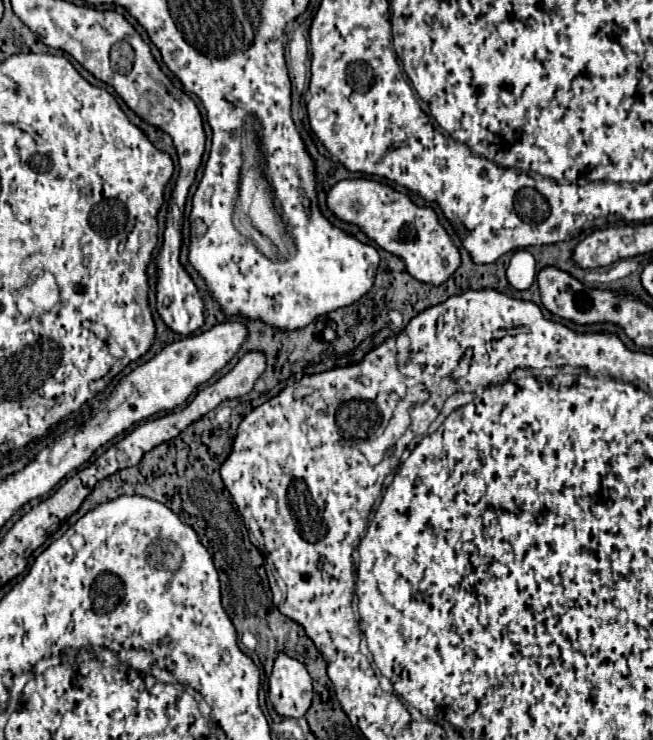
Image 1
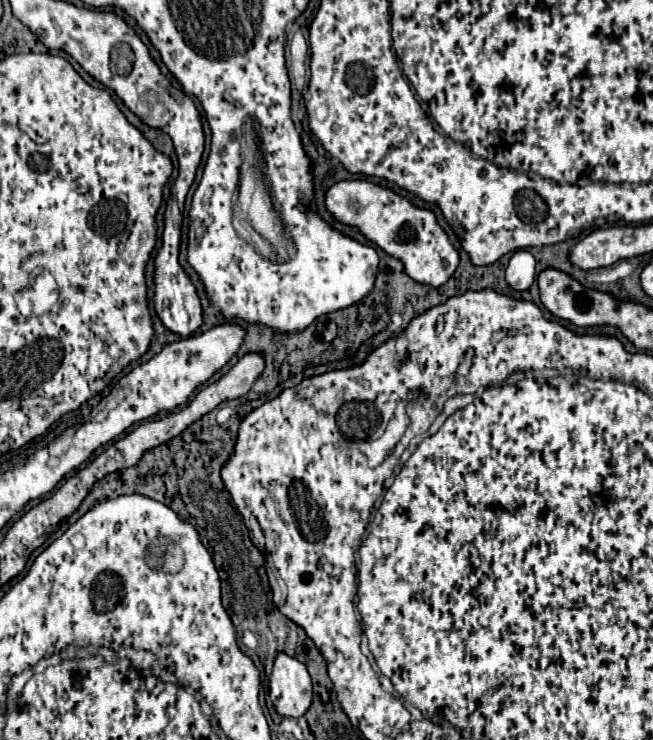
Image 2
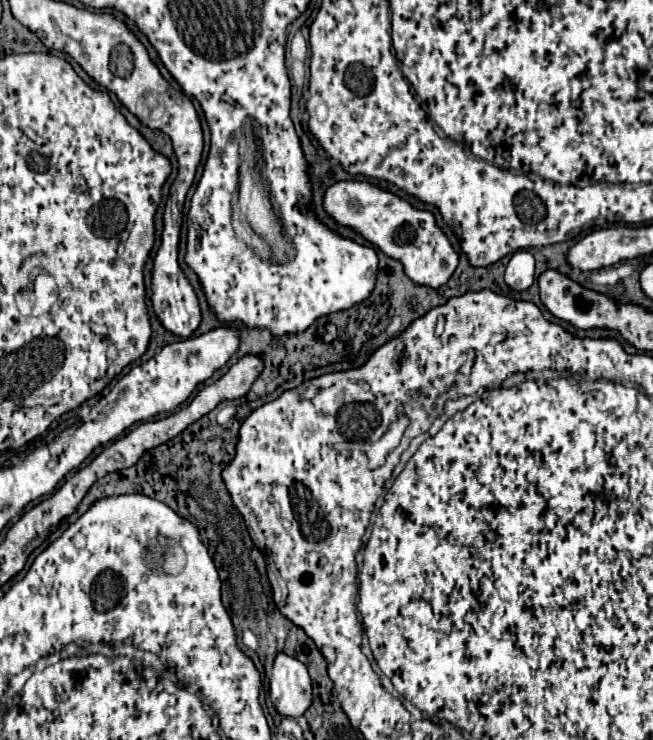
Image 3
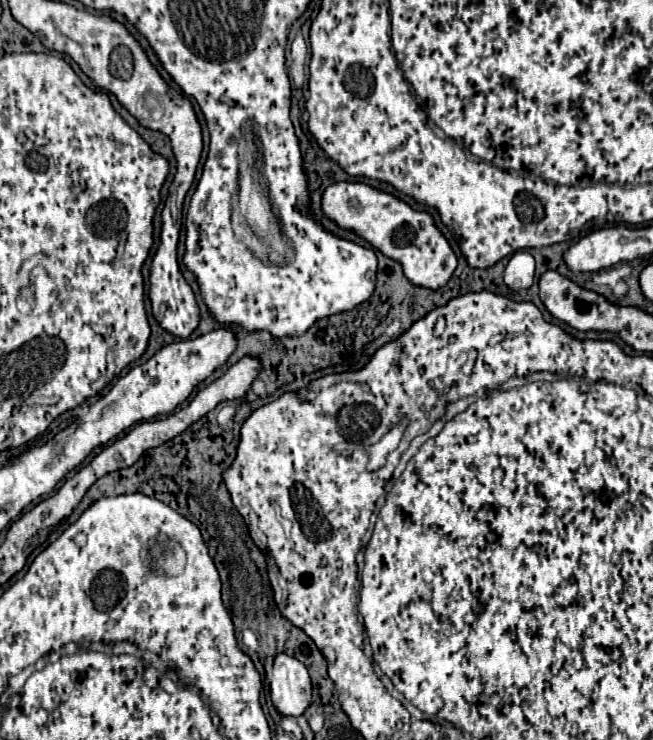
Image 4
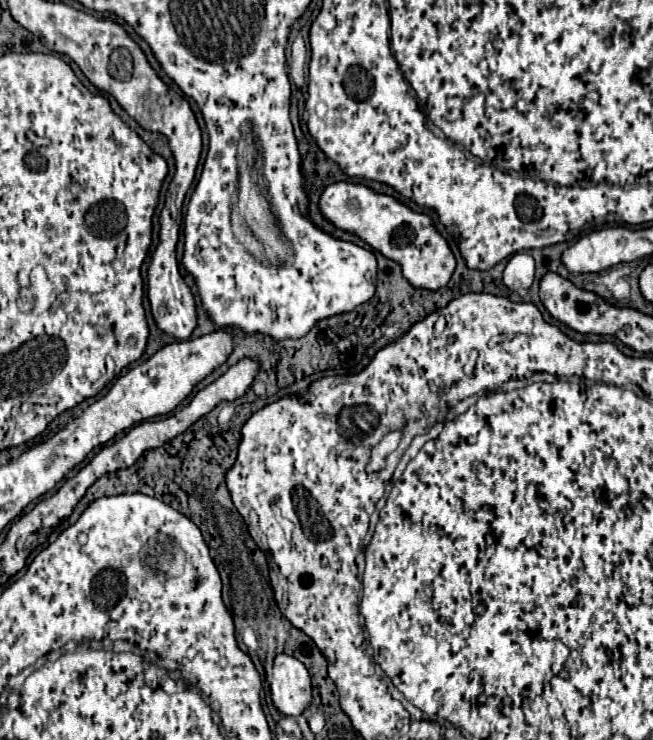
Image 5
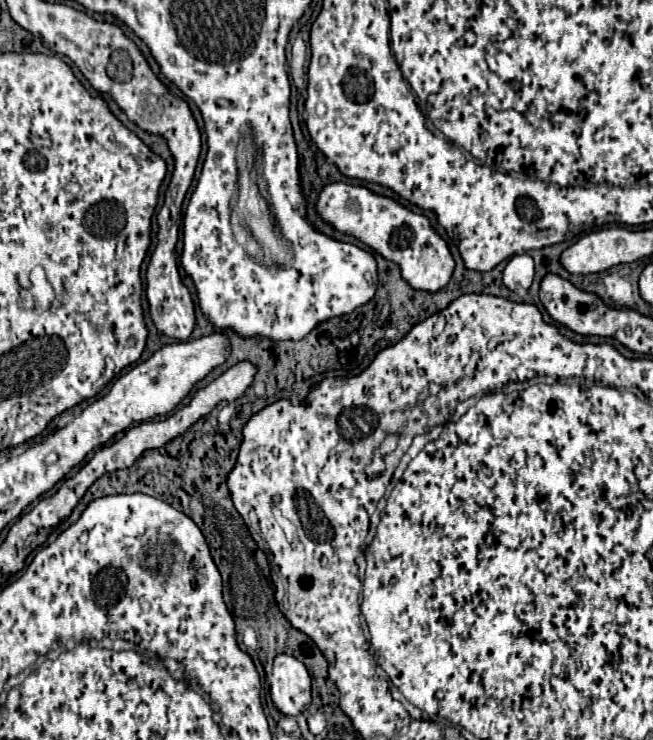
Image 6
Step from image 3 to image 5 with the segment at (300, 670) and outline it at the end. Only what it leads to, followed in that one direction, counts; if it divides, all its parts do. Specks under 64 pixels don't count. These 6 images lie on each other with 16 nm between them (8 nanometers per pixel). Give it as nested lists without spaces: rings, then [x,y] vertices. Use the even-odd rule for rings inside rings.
[[[288,654],[274,658],[270,698],[280,714],[300,716],[312,700],[312,684],[306,666]]]

